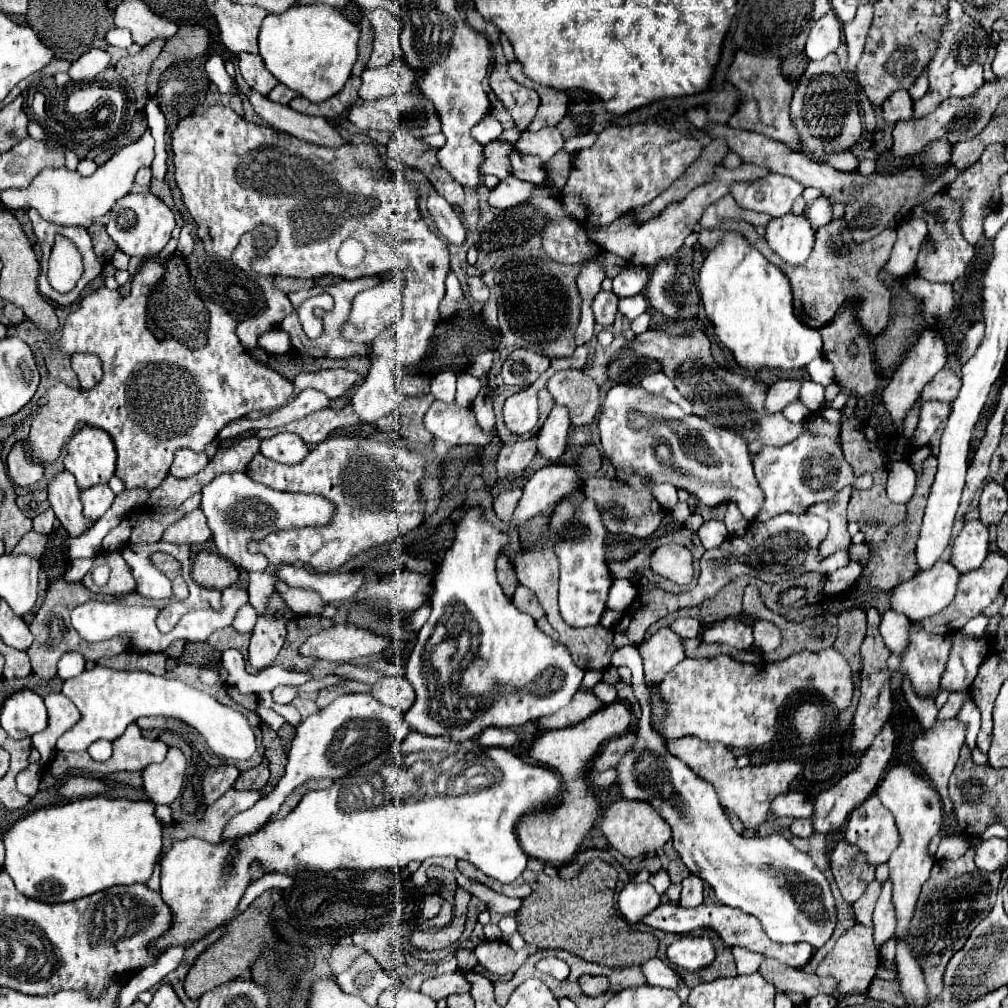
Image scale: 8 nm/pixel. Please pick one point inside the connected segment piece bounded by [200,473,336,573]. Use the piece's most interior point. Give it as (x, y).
(237, 510)

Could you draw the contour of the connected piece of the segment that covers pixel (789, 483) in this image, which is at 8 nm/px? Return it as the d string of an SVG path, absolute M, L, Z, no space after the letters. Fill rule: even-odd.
M822 409L808 421L808 431L788 445L772 447L766 445L754 455L754 473L760 489L766 495L758 521L766 521L778 513L804 513L810 505L834 497L842 487L850 485L856 489L870 489L872 477L862 475L856 479L852 467L846 463L842 449L838 445L840 435L840 411Z

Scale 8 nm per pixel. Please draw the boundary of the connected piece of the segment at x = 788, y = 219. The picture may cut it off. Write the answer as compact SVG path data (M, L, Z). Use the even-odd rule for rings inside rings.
M788 213L784 217L772 219L766 225L766 241L772 247L772 251L776 255L780 255L786 263L790 263L790 265L804 265L808 261L812 249L814 249L814 231L810 227L810 221L804 215L796 217L792 213Z

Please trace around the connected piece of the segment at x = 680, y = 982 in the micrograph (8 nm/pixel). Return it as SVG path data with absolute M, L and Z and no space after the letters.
M654 957L648 963L642 965L642 971L646 975L648 985L656 985L656 987L666 987L676 991L676 995L682 999L682 1003L686 1003L692 987L686 985L686 981L680 977L678 971L674 971L672 967L668 967L662 959Z

